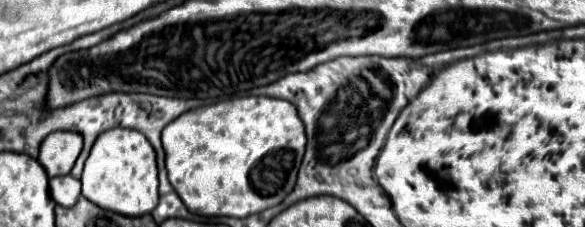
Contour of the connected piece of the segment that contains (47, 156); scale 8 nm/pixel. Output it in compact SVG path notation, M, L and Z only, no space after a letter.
M52 132L44 138L40 146L38 162L44 166L46 174L66 176L70 174L78 154L82 150L82 136L76 132Z

